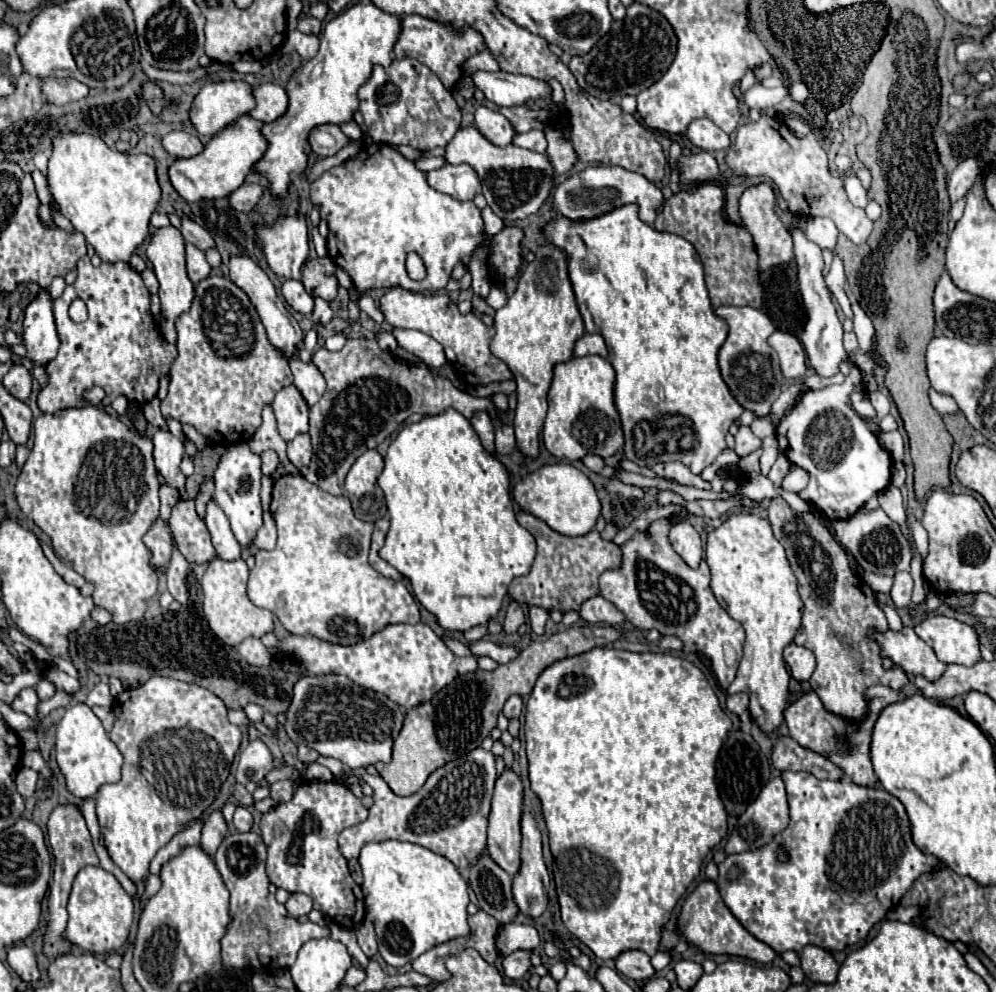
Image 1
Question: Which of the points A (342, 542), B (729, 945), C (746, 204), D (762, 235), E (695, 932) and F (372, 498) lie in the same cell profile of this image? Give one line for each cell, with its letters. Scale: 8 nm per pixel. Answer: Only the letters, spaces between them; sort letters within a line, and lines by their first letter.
A
B E
C D
F

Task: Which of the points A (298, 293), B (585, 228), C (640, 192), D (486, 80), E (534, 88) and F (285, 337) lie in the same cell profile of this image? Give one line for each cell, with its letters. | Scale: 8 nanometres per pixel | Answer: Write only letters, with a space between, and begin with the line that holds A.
A
B
C
D E
F

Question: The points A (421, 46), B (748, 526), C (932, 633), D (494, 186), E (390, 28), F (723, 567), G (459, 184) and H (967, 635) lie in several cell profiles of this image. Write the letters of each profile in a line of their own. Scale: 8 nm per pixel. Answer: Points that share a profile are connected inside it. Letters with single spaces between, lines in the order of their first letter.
A
B F
C H
D
E
G

